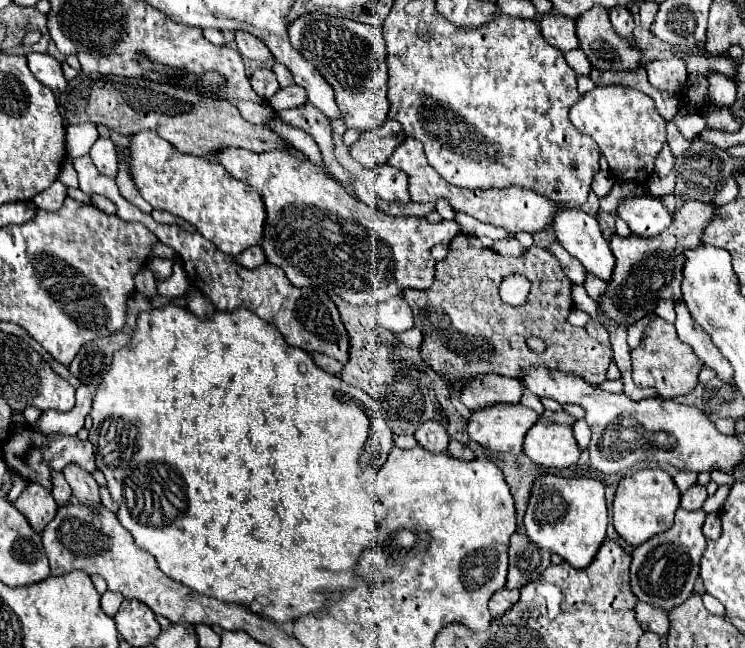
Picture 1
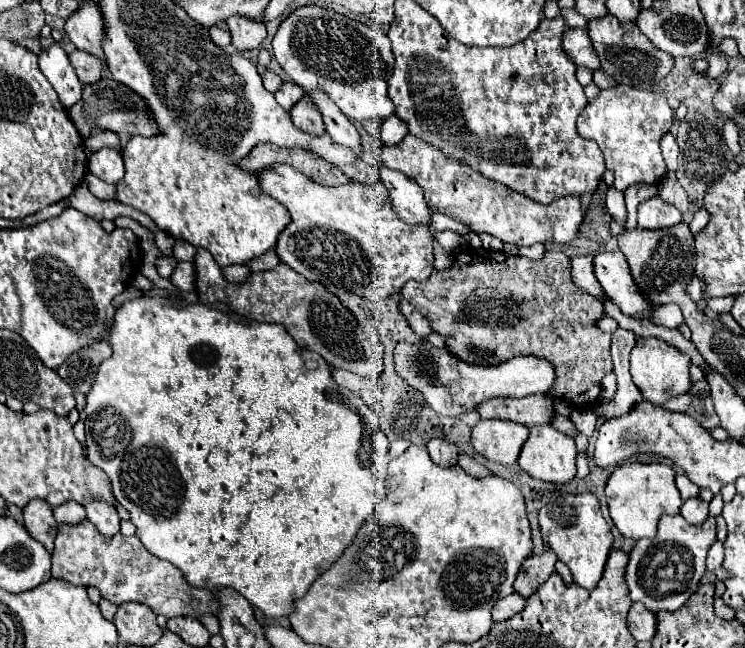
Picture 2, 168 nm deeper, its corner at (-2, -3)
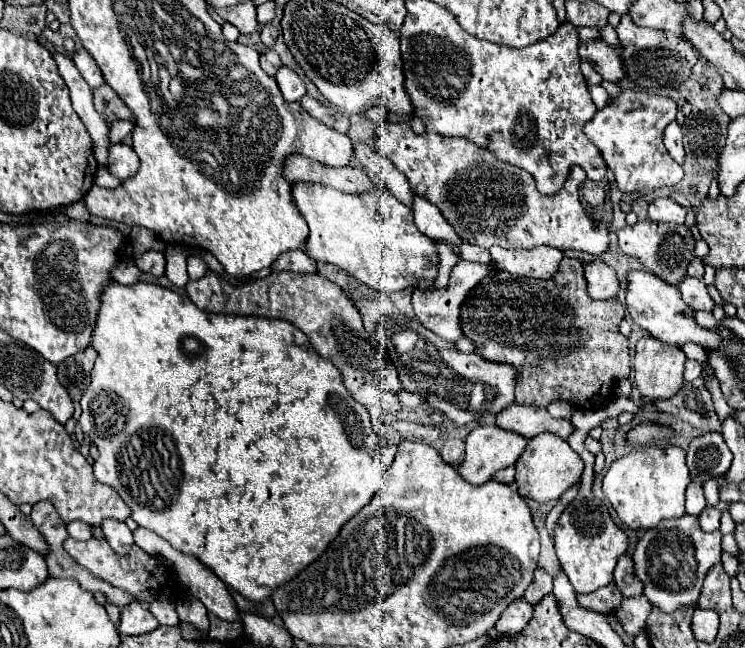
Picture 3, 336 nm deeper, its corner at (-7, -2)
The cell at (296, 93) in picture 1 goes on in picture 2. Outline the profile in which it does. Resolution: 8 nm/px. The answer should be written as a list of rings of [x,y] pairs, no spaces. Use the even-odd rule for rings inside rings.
[[[284,81],[284,83],[280,85],[280,89],[274,93],[276,101],[278,101],[284,109],[292,109],[292,105],[302,99],[302,95],[304,95],[304,89],[298,87],[298,85],[292,83],[292,81]]]

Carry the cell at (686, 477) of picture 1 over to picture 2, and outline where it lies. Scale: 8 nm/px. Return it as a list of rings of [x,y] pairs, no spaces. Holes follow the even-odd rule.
[[[678,473],[676,475],[676,487],[680,491],[680,497],[686,501],[686,499],[692,499],[692,497],[698,497],[698,485],[696,483],[690,483],[690,479],[684,475],[684,473]]]

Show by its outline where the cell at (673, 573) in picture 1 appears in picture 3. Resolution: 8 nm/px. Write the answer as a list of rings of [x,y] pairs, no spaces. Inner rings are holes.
[[[681,516],[681,518],[671,518],[671,520],[663,520],[659,526],[647,530],[633,552],[633,566],[635,566],[635,578],[643,582],[643,594],[649,602],[653,602],[657,608],[661,608],[665,614],[671,614],[683,606],[691,606],[695,608],[703,580],[707,570],[719,562],[721,558],[721,532],[703,532],[697,518],[695,516]]]

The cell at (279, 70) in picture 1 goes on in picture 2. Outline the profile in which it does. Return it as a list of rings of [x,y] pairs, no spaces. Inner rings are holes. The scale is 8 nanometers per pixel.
[[[304,5],[294,9],[278,27],[272,39],[274,57],[286,75],[306,91],[326,93],[350,121],[364,121],[372,117],[386,119],[394,113],[394,103],[388,97],[388,77],[394,69],[394,55],[390,49],[390,39],[384,31],[372,29],[364,23],[352,21],[332,9],[322,9],[316,5]]]

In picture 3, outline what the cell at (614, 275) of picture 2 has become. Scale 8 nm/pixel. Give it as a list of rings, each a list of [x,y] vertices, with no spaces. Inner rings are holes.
[[[629,270],[627,272],[627,286],[625,286],[625,308],[631,314],[633,322],[639,324],[643,330],[647,330],[651,336],[659,338],[661,342],[681,346],[685,342],[697,342],[707,350],[719,348],[721,340],[713,330],[705,330],[695,324],[693,310],[681,300],[679,288],[655,278],[651,272],[643,270]]]

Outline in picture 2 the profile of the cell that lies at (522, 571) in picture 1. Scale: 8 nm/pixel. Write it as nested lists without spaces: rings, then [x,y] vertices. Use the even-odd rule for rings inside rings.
[[[546,549],[542,555],[528,557],[518,573],[516,583],[514,583],[516,593],[528,599],[554,573],[556,561],[558,561],[558,557],[554,555],[552,549]]]

